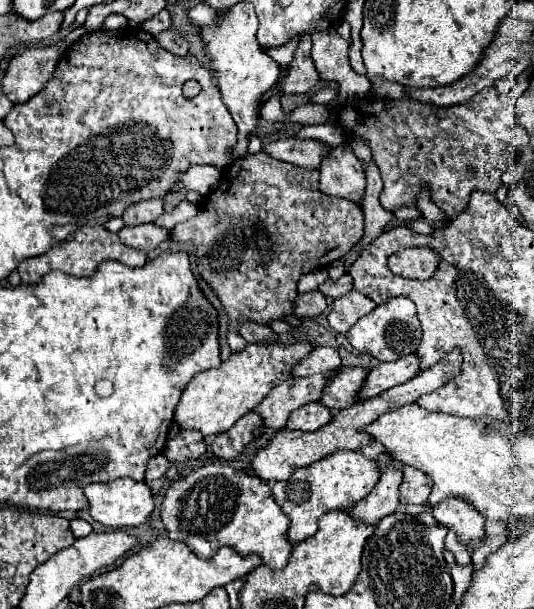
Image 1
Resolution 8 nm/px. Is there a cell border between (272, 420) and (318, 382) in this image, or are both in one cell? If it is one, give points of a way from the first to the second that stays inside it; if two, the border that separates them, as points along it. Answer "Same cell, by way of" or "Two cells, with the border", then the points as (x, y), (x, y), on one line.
Same cell, by way of (283, 409), (310, 398)

